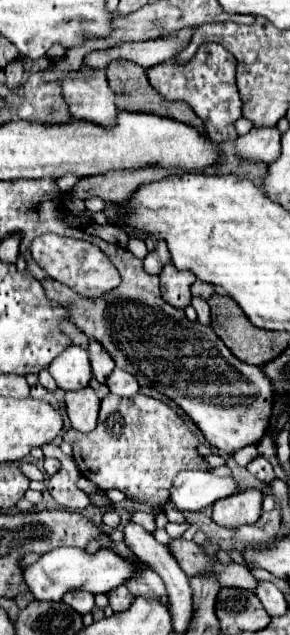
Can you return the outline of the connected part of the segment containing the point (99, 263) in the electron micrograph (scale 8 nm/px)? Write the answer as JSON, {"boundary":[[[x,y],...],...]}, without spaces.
{"boundary":[[[56,234],[40,236],[32,242],[32,258],[58,282],[72,286],[78,294],[84,298],[100,298],[102,294],[114,290],[120,284],[120,274],[114,268],[114,264],[108,260],[108,256],[94,246],[92,242],[84,240],[72,240]]]}

